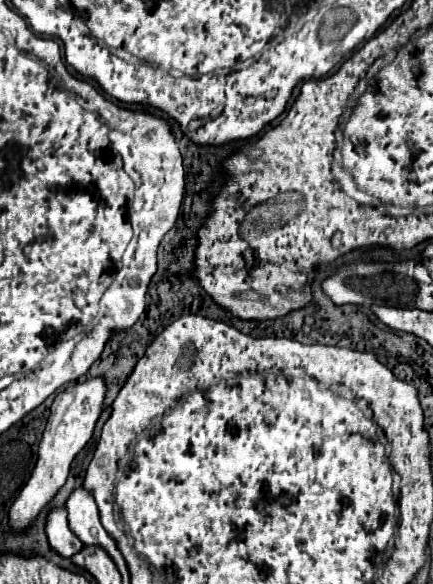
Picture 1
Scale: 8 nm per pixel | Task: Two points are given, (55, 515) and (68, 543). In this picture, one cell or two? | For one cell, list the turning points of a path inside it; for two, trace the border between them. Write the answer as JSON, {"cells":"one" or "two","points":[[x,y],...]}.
{"cells":"one","points":[[57,532]]}

